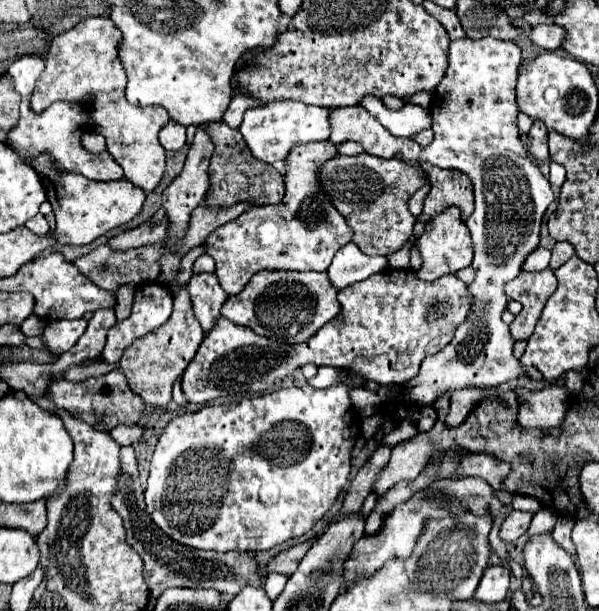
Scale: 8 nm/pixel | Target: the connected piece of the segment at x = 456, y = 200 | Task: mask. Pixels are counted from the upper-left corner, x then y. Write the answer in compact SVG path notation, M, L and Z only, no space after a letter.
M418 161L418 165L424 169L432 185L428 197L424 199L424 211L418 215L418 221L432 221L448 207L458 207L462 221L466 221L466 217L474 211L474 191L470 179L460 171L438 169L436 165L424 161Z

